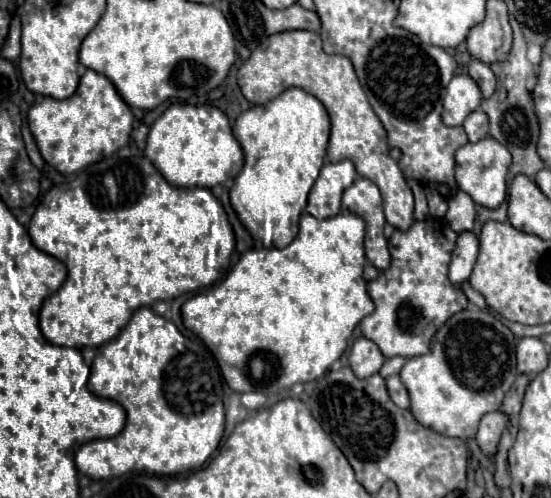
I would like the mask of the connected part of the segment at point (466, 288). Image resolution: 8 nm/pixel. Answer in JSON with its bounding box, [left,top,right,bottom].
[462,281,488,310]

